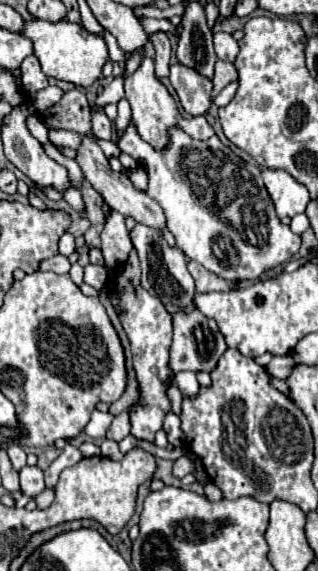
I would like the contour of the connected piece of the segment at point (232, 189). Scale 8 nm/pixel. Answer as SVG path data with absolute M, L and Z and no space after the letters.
M130 122L116 144L136 162L144 162L150 178L146 194L162 206L166 216L166 228L176 238L176 246L190 260L200 262L216 276L224 280L258 280L264 272L282 266L300 250L300 236L294 234L288 226L280 224L274 212L274 204L260 176L260 166L254 160L246 162L236 156L228 146L218 140L218 136L212 136L210 140L194 140L182 128L170 128L166 148L156 150L138 136L134 122Z

